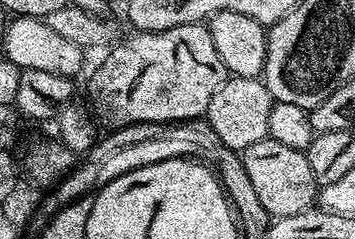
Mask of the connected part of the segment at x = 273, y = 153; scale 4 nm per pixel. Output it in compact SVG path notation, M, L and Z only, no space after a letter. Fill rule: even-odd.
M266 136L260 143L252 143L252 147L241 150L240 156L244 171L248 171L248 180L271 218L300 215L319 200L320 186L303 150L284 147L284 143L276 143Z

